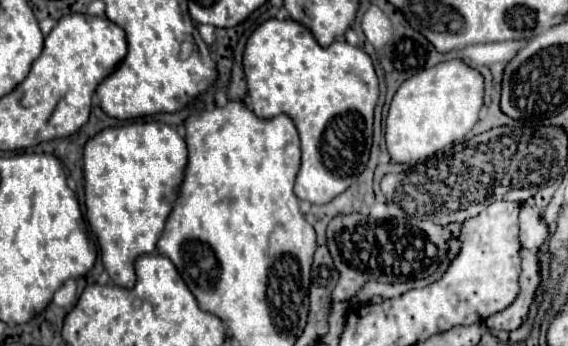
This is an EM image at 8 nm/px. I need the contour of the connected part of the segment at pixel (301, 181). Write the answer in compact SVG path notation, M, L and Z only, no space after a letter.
M269 19L249 37L243 53L243 69L249 96L247 107L261 119L273 119L277 113L285 113L299 131L303 159L295 181L295 195L313 205L325 205L349 189L363 173L373 143L373 111L379 99L379 79L371 57L347 41L333 41L323 49L301 23L293 19Z

